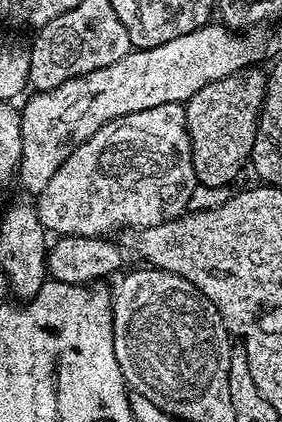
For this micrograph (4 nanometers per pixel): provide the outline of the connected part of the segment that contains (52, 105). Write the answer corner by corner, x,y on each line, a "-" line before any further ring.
209,22
196,32
178,36
156,48
133,49
108,68
69,78
54,90
33,93
20,112
18,184
35,196
44,194
47,184
71,154
74,145
86,142
104,124
160,104
184,104
206,84
249,69
261,54
248,34
233,34
223,23

